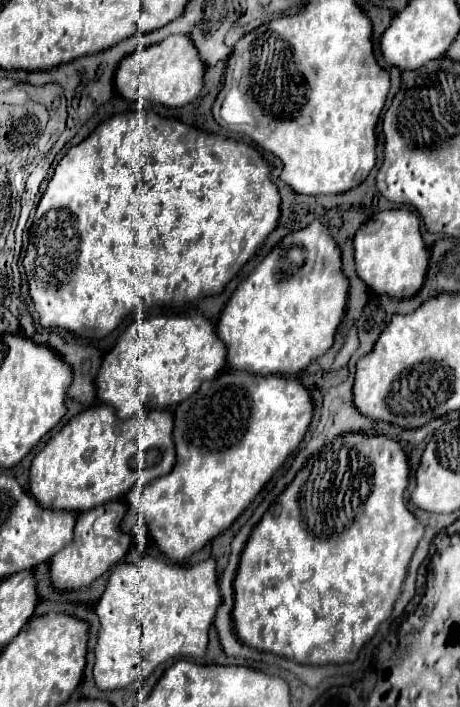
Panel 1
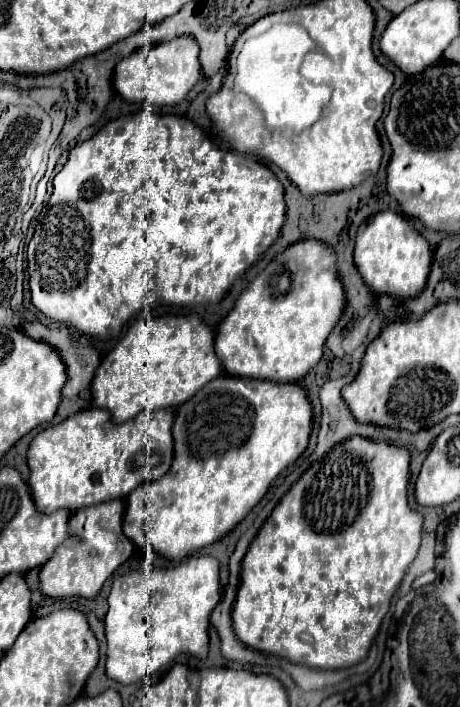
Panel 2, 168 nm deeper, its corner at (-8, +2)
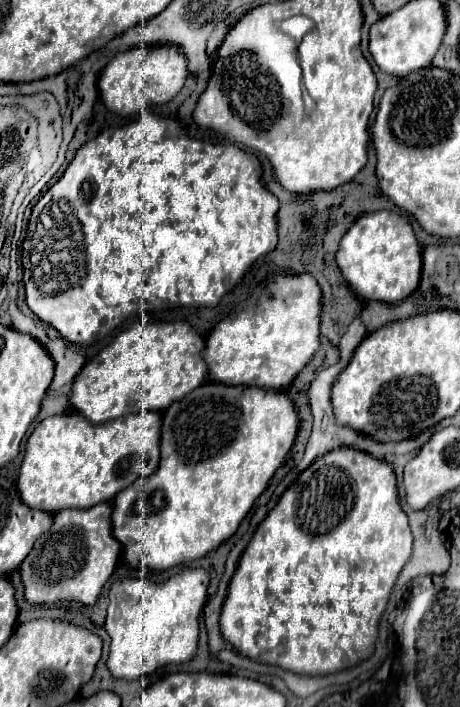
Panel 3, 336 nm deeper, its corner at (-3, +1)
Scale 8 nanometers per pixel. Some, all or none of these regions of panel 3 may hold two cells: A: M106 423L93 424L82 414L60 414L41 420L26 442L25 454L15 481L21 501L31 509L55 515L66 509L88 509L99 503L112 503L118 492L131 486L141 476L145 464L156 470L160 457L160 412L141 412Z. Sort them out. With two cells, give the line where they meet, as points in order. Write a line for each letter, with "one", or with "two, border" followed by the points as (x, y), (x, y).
A: one

